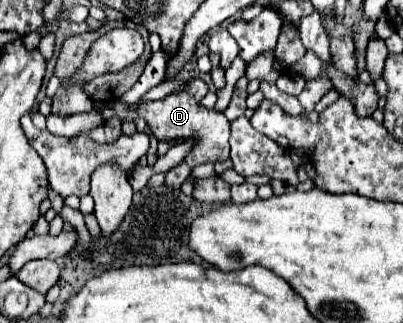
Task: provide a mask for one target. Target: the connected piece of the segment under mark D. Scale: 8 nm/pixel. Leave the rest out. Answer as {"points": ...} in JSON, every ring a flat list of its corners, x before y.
{"points":[[192,78,188,81,186,89,180,93,172,93,168,95,166,99,155,100,152,103,144,103,140,109,130,109,129,104,122,102,114,102,113,110,117,117,121,121,133,121,137,117,142,117,150,129,152,129,152,135,160,141,168,141,168,139,174,139,174,137,192,137,192,135,198,135,200,137,200,143,198,147,194,147,190,151,190,155,180,163,176,165,174,169,170,169,166,173,166,185,178,189,192,173,192,169,196,165,202,165,202,163,214,163,214,161,226,161,228,159,228,139,230,139,230,121,224,117,224,113,216,113,214,109,204,109,198,105,198,101,202,99,209,91,208,85,199,78]]}

